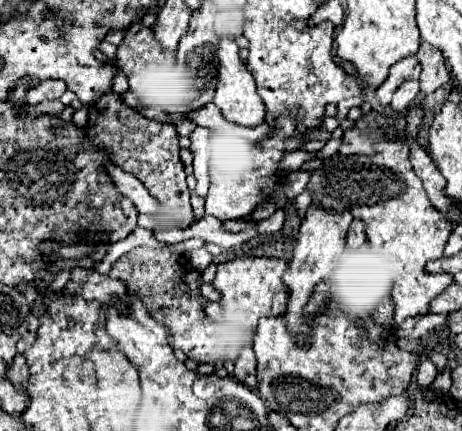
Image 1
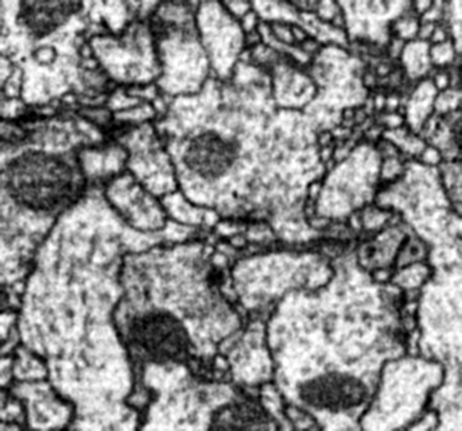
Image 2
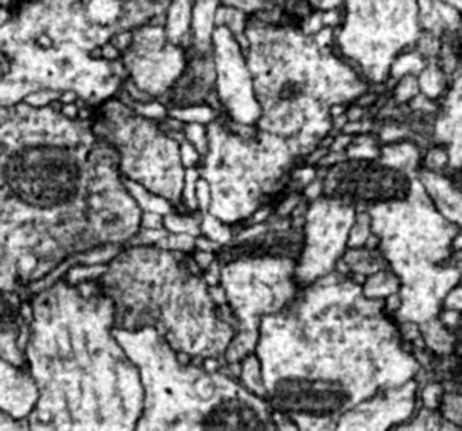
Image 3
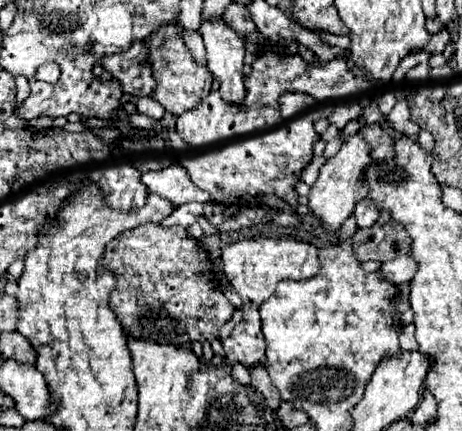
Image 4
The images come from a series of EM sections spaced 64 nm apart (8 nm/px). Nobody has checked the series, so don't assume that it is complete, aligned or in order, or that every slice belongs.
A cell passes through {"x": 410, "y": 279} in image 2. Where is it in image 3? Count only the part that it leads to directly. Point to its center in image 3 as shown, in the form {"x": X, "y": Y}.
{"x": 379, "y": 286}

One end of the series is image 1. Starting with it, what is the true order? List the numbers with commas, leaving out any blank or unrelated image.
1, 3, 4, 2

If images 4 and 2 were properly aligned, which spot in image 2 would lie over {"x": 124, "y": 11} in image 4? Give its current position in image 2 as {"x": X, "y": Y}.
{"x": 120, "y": 0}

